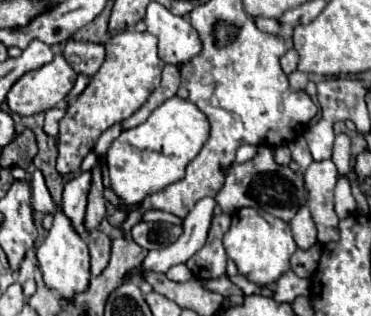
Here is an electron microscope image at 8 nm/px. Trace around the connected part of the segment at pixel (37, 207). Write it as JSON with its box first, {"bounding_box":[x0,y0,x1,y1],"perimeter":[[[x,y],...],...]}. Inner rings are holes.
{"bounding_box":[30,171,54,213],"perimeter":[[[34,171],[30,185],[32,185],[32,207],[34,207],[34,211],[54,213],[54,201],[46,189],[46,183],[44,183],[44,177],[40,171]]]}

